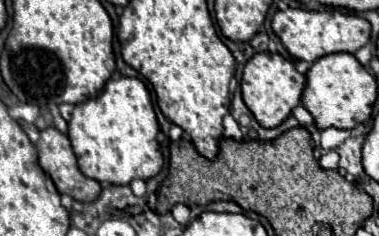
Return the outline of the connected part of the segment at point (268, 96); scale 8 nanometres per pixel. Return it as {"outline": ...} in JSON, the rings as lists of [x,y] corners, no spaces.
{"outline":[[[257,53],[247,61],[243,69],[243,79],[241,79],[243,103],[255,115],[259,125],[265,129],[277,127],[291,115],[291,109],[301,103],[303,87],[305,87],[305,77],[295,69],[295,65],[289,59],[283,59],[277,53],[275,55]]]}

